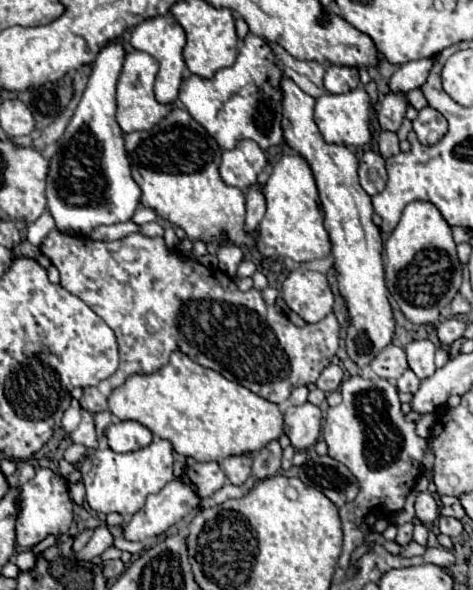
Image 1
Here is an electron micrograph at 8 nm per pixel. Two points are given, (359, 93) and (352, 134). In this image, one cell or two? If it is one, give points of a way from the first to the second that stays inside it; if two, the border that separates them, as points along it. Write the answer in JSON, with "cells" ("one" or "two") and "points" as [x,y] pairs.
{"cells":"one","points":[[361,114]]}

